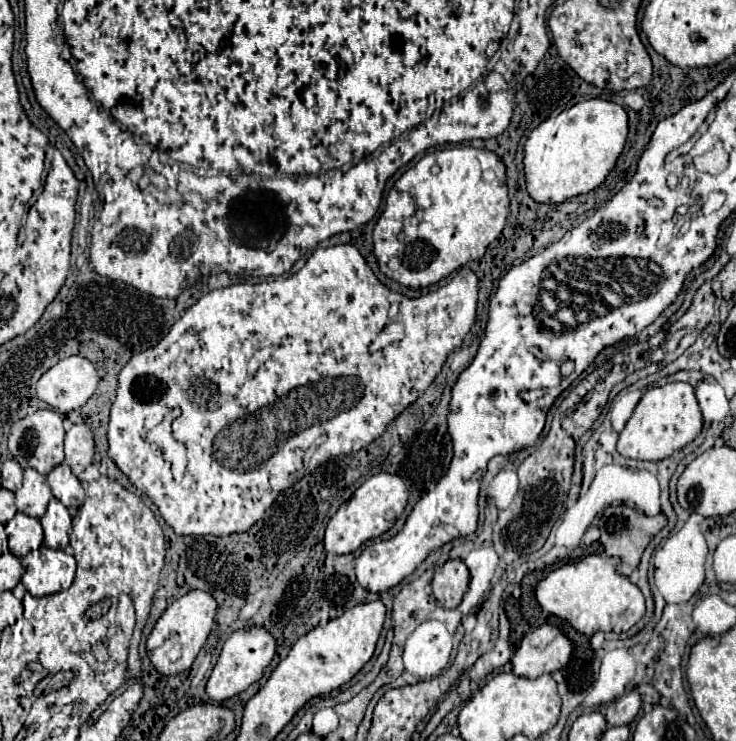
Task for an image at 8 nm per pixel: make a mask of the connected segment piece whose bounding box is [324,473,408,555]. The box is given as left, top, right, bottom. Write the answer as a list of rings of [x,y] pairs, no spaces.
[[[378,473],[370,477],[362,487],[354,491],[354,495],[346,503],[340,505],[340,509],[328,521],[326,537],[324,537],[326,551],[336,555],[356,551],[370,537],[378,537],[386,533],[396,523],[396,519],[404,513],[406,503],[408,503],[408,489],[398,475]]]

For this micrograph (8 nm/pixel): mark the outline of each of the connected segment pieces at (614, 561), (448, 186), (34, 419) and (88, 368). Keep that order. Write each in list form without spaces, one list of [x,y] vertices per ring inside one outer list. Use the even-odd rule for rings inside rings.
[[[588,555],[578,563],[556,567],[536,585],[536,601],[544,611],[568,621],[576,631],[588,637],[596,631],[624,633],[642,619],[644,595],[628,577],[616,571],[618,563],[618,557]]]
[[[452,147],[442,151],[432,151],[424,155],[414,167],[410,167],[392,187],[386,197],[384,211],[374,227],[374,255],[378,259],[378,267],[384,275],[398,281],[408,289],[422,289],[440,279],[448,277],[458,267],[466,265],[470,259],[480,259],[486,247],[500,237],[506,217],[510,213],[508,189],[506,189],[506,167],[486,149],[474,147]],[[388,257],[400,257],[402,265],[398,271],[388,271]]]
[[[40,409],[34,415],[28,415],[20,421],[16,421],[10,427],[10,435],[8,435],[8,451],[12,453],[12,457],[24,467],[32,467],[42,475],[48,475],[56,465],[60,465],[64,461],[64,449],[62,449],[62,441],[64,441],[64,427],[62,427],[62,417],[52,411],[52,409]]]
[[[66,357],[48,369],[38,385],[38,397],[60,413],[82,407],[96,391],[98,373],[84,357]]]

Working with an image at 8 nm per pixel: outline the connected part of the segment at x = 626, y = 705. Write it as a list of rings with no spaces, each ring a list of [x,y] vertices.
[[[636,689],[628,691],[626,695],[618,697],[606,707],[606,721],[608,725],[628,725],[640,711],[640,695]]]

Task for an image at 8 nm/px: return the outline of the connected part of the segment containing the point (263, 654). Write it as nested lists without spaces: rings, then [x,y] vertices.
[[[252,625],[252,627],[234,631],[226,639],[222,653],[220,653],[220,657],[212,669],[212,675],[208,679],[208,685],[206,685],[208,697],[212,701],[222,703],[224,699],[230,699],[230,697],[242,693],[248,685],[252,685],[254,681],[258,681],[262,677],[262,673],[270,665],[274,653],[276,653],[276,639],[264,625]]]

